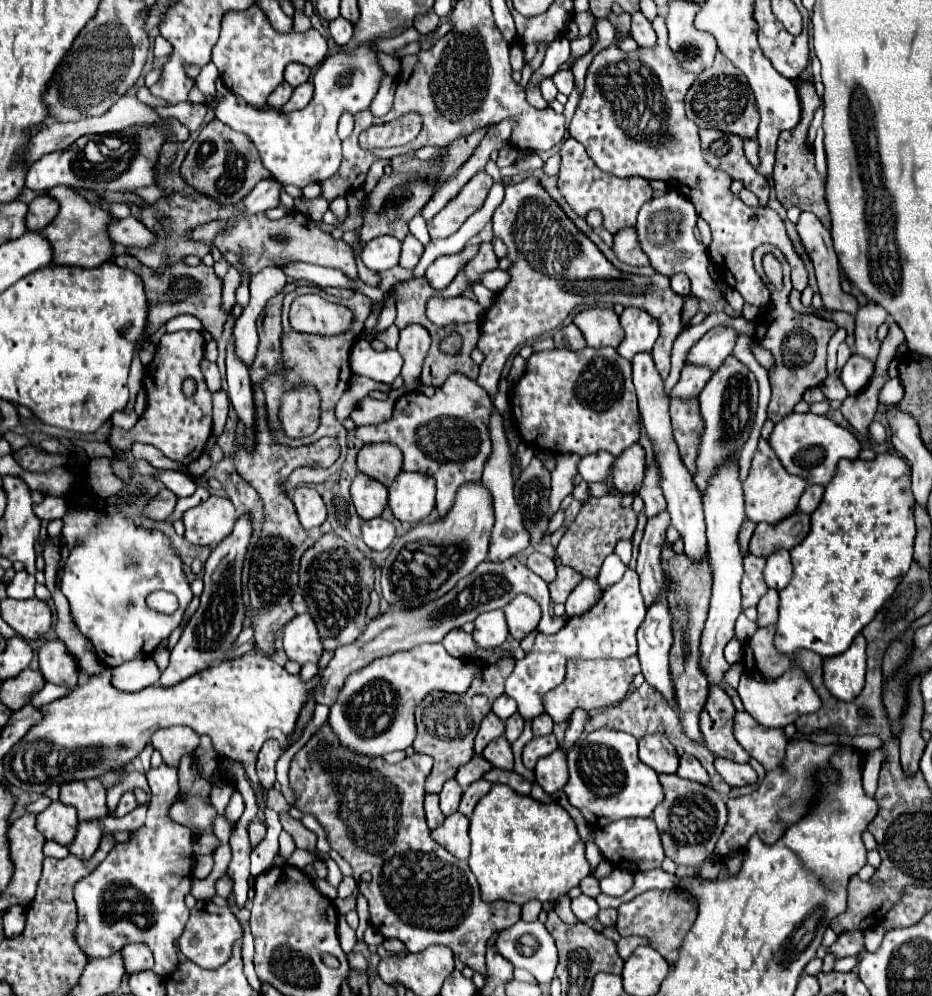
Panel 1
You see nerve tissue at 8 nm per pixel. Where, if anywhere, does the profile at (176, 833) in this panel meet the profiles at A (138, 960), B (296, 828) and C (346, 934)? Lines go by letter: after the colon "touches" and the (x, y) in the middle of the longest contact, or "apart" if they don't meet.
A: touches (146, 945)
B: apart
C: apart

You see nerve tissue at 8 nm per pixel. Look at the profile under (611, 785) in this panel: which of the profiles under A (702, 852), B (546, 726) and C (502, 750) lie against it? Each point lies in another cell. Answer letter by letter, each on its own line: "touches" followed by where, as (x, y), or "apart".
A: touches (663, 794)
B: apart
C: apart

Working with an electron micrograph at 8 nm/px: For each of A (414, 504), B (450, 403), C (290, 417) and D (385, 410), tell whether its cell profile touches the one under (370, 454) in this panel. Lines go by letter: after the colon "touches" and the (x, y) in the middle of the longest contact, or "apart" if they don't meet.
A: touches (394, 479)
B: touches (394, 445)
C: apart
D: apart

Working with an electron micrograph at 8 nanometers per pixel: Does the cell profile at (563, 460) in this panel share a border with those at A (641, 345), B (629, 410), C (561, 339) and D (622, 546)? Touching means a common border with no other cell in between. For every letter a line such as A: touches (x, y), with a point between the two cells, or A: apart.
A: apart
B: touches (569, 452)
C: apart
D: apart

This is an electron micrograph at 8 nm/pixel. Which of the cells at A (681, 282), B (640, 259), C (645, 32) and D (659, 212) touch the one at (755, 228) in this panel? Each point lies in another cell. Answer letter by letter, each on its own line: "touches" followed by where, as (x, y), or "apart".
A: apart
B: apart
C: touches (656, 37)
D: touches (689, 200)

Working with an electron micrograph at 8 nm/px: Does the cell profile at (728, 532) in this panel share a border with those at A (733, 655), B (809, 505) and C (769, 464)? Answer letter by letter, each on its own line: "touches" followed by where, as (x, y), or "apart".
A: touches (723, 652)
B: apart
C: touches (743, 500)

